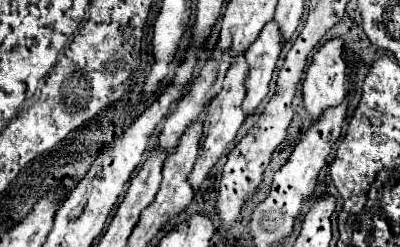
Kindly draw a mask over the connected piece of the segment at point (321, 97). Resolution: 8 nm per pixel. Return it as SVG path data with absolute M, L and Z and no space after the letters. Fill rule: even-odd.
M331 38L313 54L311 66L305 70L303 80L303 102L313 120L325 108L341 104L347 94L345 86L345 60L341 58L343 40Z

